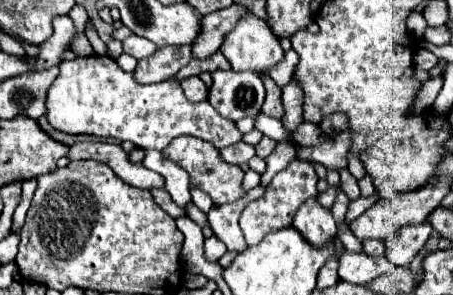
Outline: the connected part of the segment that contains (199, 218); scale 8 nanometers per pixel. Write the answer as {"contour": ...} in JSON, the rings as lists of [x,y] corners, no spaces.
{"contour":[[[192,203],[188,205],[188,209],[186,209],[186,213],[188,213],[188,217],[190,217],[190,219],[192,219],[192,221],[194,221],[196,225],[200,225],[202,229],[204,229],[204,227],[210,227],[210,223],[208,223],[208,219],[206,219],[206,215],[204,215],[202,211],[198,211],[198,209],[196,209],[196,207],[192,205]]]}

